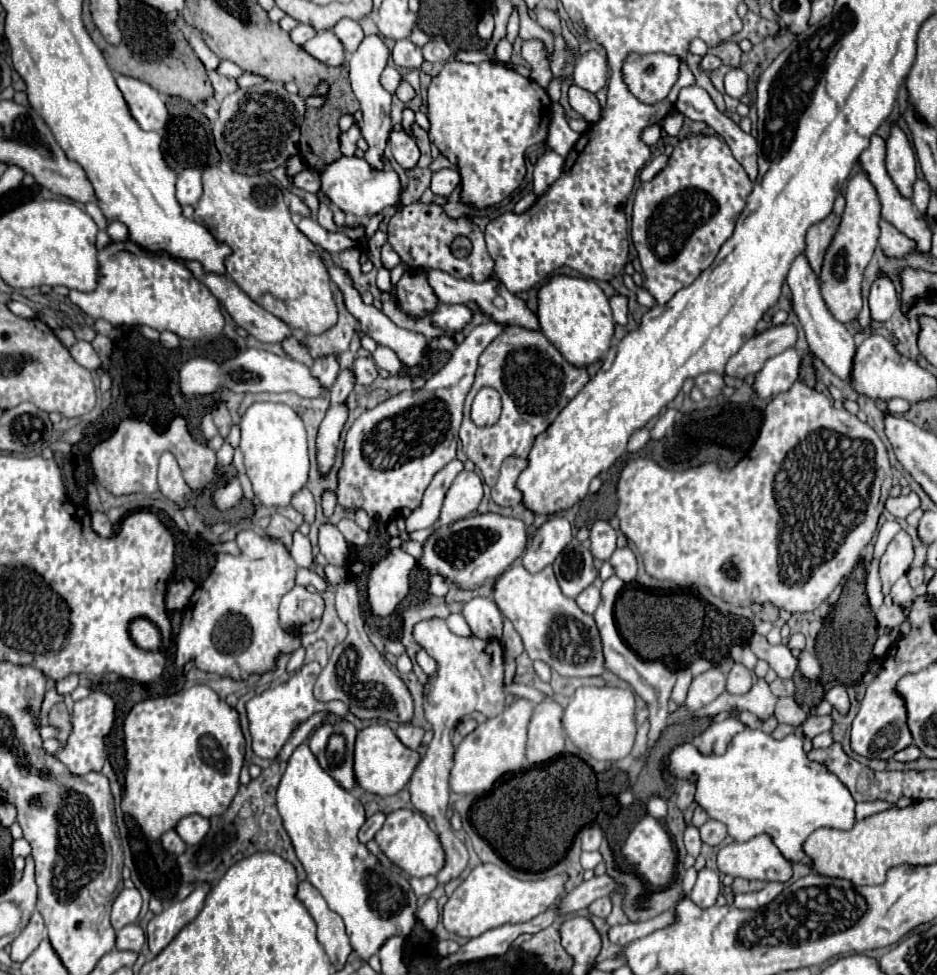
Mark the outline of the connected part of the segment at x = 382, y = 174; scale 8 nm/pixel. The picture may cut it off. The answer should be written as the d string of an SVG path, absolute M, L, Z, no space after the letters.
M339 157L337 161L325 165L321 173L321 191L331 199L343 213L351 213L357 219L381 213L389 205L397 205L401 183L395 171L373 171L365 159L359 157Z

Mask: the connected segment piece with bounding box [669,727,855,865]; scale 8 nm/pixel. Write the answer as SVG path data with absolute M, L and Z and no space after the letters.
M745 727L737 733L725 755L701 755L695 745L685 743L673 749L669 757L669 769L677 777L691 777L697 775L697 793L695 801L709 813L711 819L717 819L727 825L729 835L735 841L749 841L759 833L767 833L773 837L779 851L789 859L803 865L811 865L807 853L803 853L803 841L817 829L829 827L847 831L855 825L855 799L851 797L849 789L831 773L825 765L813 763L807 759L803 751L803 739L799 735L787 735L785 739L777 741L763 731L755 731Z

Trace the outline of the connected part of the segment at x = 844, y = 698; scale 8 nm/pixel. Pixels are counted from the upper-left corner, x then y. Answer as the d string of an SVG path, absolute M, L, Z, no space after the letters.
M835 685L827 691L827 701L843 715L849 713L849 707L851 707L851 701L849 701L849 695L847 695L847 689L843 685Z

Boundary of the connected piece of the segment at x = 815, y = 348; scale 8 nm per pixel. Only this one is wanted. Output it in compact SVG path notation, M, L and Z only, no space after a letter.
M801 253L791 269L789 269L789 275L787 275L787 285L791 289L791 295L793 295L793 311L795 315L799 317L803 329L805 329L805 335L807 335L807 343L809 343L809 349L815 357L819 357L823 361L823 365L837 377L841 377L843 381L851 381L851 365L855 363L855 341L853 341L853 335L845 329L843 323L835 321L833 315L829 313L821 293L819 293L819 285L817 285L817 275L815 271L811 269L805 253Z

